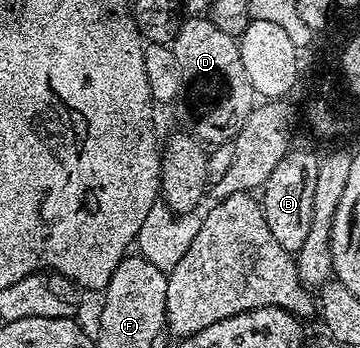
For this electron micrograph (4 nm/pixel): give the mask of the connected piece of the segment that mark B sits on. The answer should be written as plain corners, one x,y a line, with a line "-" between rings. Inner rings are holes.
294,148
277,163
261,191
263,212
272,230
273,237
286,251
297,253
309,233
313,217
313,194
316,188
318,154
305,149

